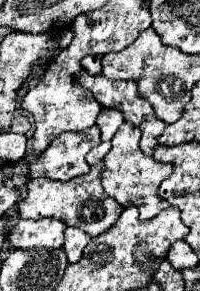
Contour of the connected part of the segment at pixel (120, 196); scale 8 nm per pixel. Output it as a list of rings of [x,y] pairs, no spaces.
[[[123,123],[119,127],[119,133],[113,137],[113,147],[105,155],[105,171],[103,171],[103,189],[109,197],[113,197],[119,205],[135,205],[139,209],[139,221],[149,221],[157,213],[171,207],[169,201],[165,201],[159,195],[159,185],[163,179],[167,179],[173,173],[171,163],[159,163],[151,157],[145,157],[139,149],[141,133],[131,123]]]

